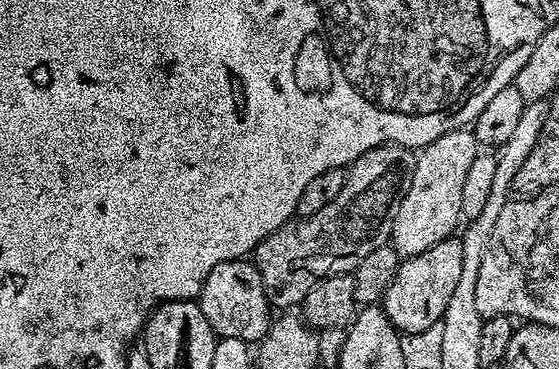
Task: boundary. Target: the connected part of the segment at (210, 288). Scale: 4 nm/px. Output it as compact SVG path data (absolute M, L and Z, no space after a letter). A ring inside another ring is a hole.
M252 261L215 264L201 289L199 305L218 339L234 337L248 344L256 344L269 330L271 307L265 295L263 280Z

